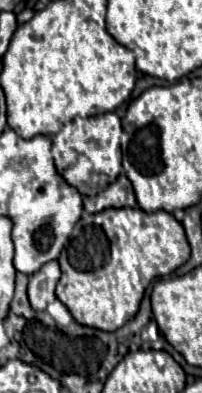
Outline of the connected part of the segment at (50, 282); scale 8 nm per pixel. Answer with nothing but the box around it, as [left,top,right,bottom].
[28,261,60,311]

